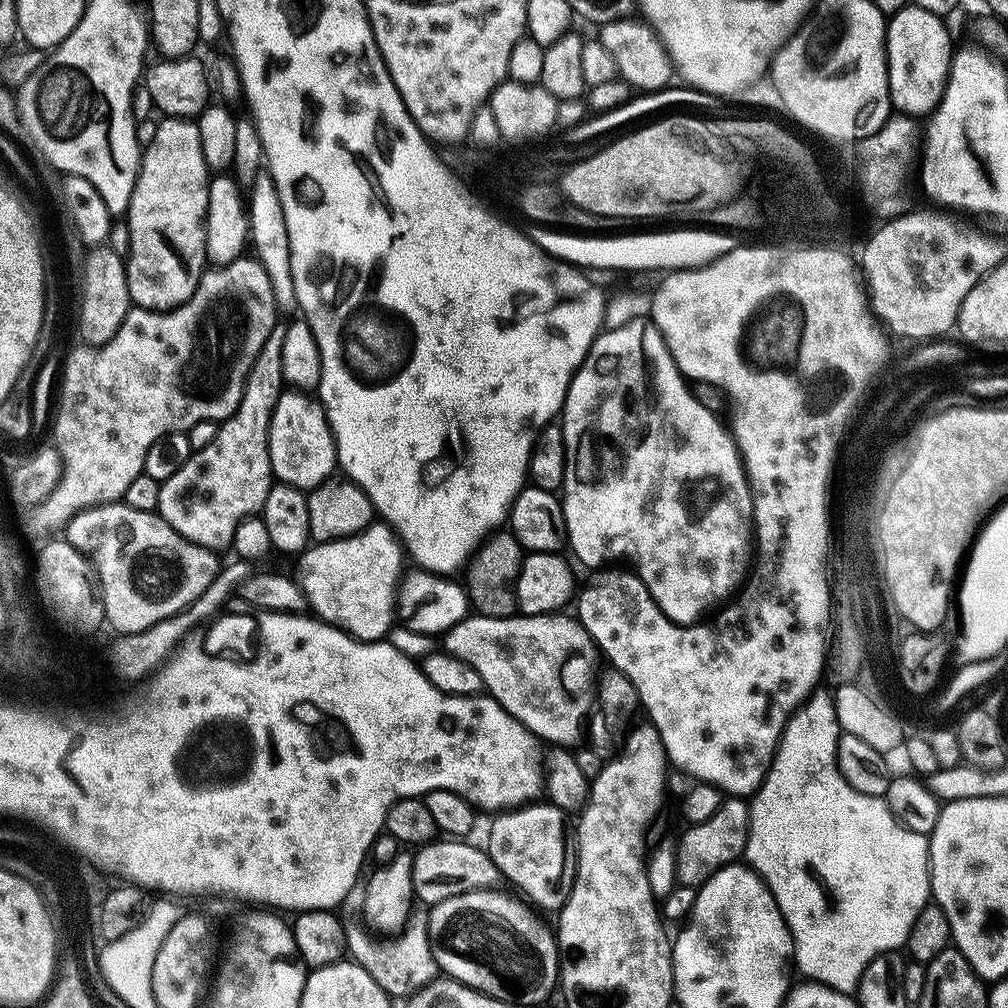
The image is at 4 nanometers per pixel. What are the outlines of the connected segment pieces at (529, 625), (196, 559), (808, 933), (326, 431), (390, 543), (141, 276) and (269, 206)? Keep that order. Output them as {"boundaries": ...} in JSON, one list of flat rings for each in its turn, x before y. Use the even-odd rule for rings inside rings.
{"boundaries":[[[469,614,464,617,462,622,458,622,450,629,449,632,443,633,442,644,443,651,449,656,458,658,462,662,466,662,470,666,474,666,474,670,478,670,478,678,482,678,484,683,483,691,501,704,504,709,514,718,518,718,518,722,522,722,522,726,526,726,541,741,547,742,552,746,573,746,579,745,582,740,582,729,586,724,586,717,594,708,594,693,598,688,598,675,596,676,596,656,598,660,598,649,596,643,590,638,590,634,583,628,579,619,573,618,568,614,549,614,547,616,525,616,517,614,515,616,507,616,506,618,490,618,479,614]],[[122,502,99,504,77,514,68,523,66,539,81,555,90,561,94,576,100,579,98,596,102,601,102,616,117,629,117,633,145,631,155,623,188,609,193,602,214,582,218,571,217,553,211,548,203,548,178,534,156,512,134,510]],[[817,690,797,708,796,713,788,719,788,725,780,735,780,745,768,767,768,773,756,789,750,800,748,810,748,841,744,847,743,859,750,867,759,872,766,882,770,894,774,894,774,902,778,902,778,910,782,910,782,918,792,935,792,955,795,971,800,971,801,977,818,984,827,984,828,987,846,992,855,993,860,985,860,975,866,966,876,956,883,952,894,952,903,949,908,943,910,926,914,926,914,918,930,903,930,869,928,867,929,837,918,834,896,820,896,816,888,809,888,801,870,794,862,794,840,776,840,768,836,764,836,747,838,738,842,735,840,724,836,720,836,702,831,695,823,690]],[[299,390,280,393,268,427,268,449,273,477,289,488,314,489,323,480,329,479,338,468,336,443,324,408,319,399]],[[373,522,356,536,347,536,341,540,331,540,325,544,319,542,305,547,299,553,300,565,294,571,295,579,304,591,307,607,320,620,341,628,348,635,358,640,380,642,385,639,388,627,394,624,394,607,396,605,396,590,402,575,400,568,402,545,395,533,383,522]],[[164,118,157,123,154,138,143,149,140,158,140,172,136,176,134,194,130,198,130,206,126,213,128,220,128,252,126,251,126,267,128,269,128,293,133,305,137,308,145,308,151,312,171,312,172,309,182,306,194,294,201,276,206,271,206,230,204,219,208,213,208,182,210,173,206,166,206,160,202,158,202,138,198,138,198,126,188,118]],[[261,170,254,178,246,196,246,213,248,216,248,234,251,247,256,247,255,259,266,270,270,280,273,300,281,313,297,311,294,294,294,278,290,274,290,238,286,234,286,214,282,214,282,202,278,202,278,190,267,171]]]}

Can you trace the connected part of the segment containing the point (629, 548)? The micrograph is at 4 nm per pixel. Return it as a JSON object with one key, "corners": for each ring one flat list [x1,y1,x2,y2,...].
{"corners":[[637,319,628,321,625,325,618,326,616,329,601,331,595,342,590,346,582,366,576,371,568,387,564,407,558,417,562,438,566,446,566,474,564,475,564,487,562,489,562,503,564,517,566,518,566,530,568,531,566,544,570,552,572,548,573,554,586,567,592,568,588,570,596,570,607,565,604,564,607,560,629,560,633,564,629,565,640,577,641,582,646,586,646,590,650,590,654,602,664,611,666,618,670,618,675,624,694,624,703,617,700,615,707,608,714,607,716,603,719,605,721,602,727,601,733,595,734,590,741,587,742,581,749,571,750,537,754,532,752,492,748,489,748,480,744,474,744,467,740,462,740,452,736,449,736,442,730,437,729,431,723,423,712,424,712,428,708,428,708,444,704,444,704,448,692,448,692,444,688,444,688,448,676,448,676,452,668,452,668,448,664,448,664,444,660,444,660,440,656,440,656,436,664,436,664,432,648,432,648,428,640,428,640,424,648,424,648,420,654,422,654,424,658,424,658,422,666,424,668,422,672,426,684,426,686,422,690,422,686,418,694,416,692,410,696,410,698,405,702,403,697,395,693,396,688,388,690,387,689,383,677,370,673,356,670,354,665,339,662,338,656,324,646,322,646,325,644,325,644,323,643,319]]}

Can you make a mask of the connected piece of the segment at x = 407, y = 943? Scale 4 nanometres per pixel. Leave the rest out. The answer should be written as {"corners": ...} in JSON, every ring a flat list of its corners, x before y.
{"corners":[[372,859,362,862,353,886,346,894,346,898,336,910,339,924,343,928,344,941,349,957,376,982,382,986,385,993,393,998,406,998,413,994,416,989,423,988,432,979,437,977,439,968,433,956,432,948,429,946,428,916,425,911,417,911,408,921,405,929,396,937,381,941,377,944,365,928,363,923,363,906,366,886,373,877,376,865]]}

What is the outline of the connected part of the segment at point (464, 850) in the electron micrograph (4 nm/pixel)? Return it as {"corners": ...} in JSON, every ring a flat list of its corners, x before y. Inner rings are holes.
{"corners":[[436,838,429,843,419,845,412,858,415,895,427,902,437,898,462,894,464,891,478,891,492,888,495,880,501,879,500,872,483,847,475,848,460,838]]}

